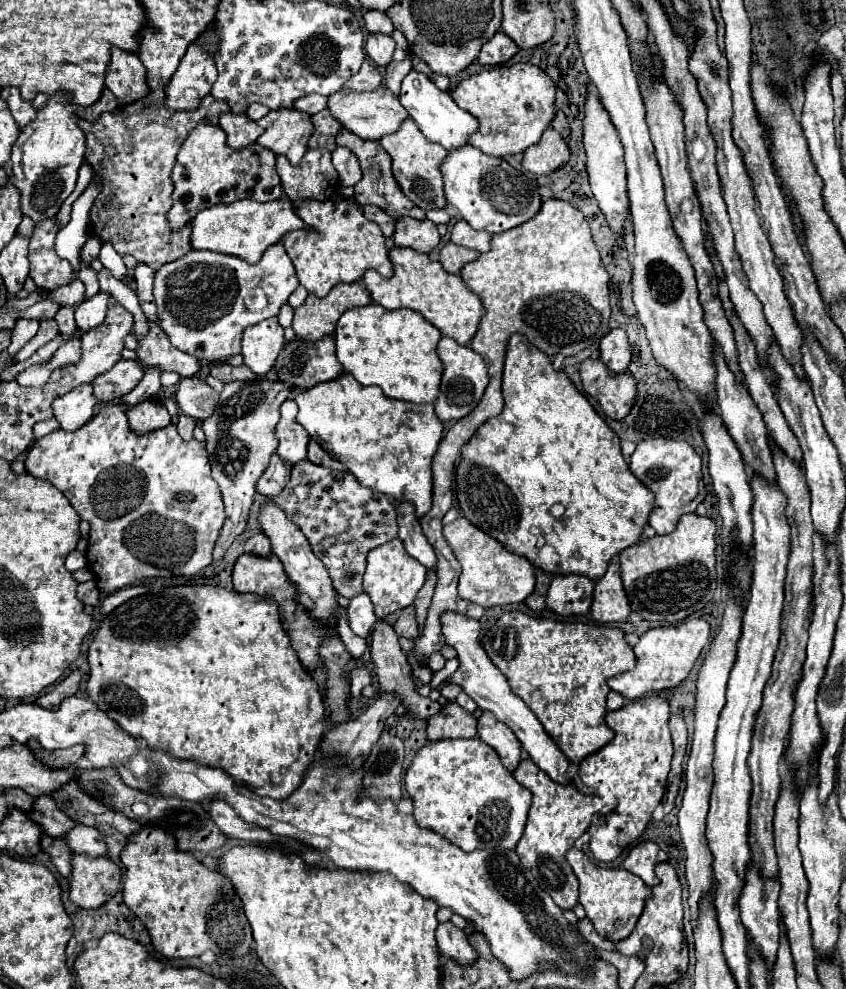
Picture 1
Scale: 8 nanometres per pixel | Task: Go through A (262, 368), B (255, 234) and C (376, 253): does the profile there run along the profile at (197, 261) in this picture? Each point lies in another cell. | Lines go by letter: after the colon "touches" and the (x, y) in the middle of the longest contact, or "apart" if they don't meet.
A: touches (252, 324)
B: touches (238, 256)
C: touches (290, 261)

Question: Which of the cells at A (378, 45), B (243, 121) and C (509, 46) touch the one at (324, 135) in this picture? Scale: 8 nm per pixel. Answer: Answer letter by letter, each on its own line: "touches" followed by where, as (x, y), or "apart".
A: apart
B: apart
C: apart

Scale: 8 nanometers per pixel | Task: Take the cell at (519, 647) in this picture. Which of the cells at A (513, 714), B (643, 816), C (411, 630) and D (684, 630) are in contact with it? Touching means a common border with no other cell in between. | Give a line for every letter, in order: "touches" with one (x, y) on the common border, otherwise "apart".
A: touches (521, 699)
B: touches (606, 742)
C: apart
D: touches (623, 671)

